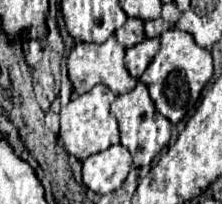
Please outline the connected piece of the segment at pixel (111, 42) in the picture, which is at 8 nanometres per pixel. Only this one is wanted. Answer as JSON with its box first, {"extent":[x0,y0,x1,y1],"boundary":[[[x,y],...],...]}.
{"extent":[67,37,137,95],"boundary":[[[109,37],[105,43],[77,43],[73,47],[69,59],[67,59],[69,79],[73,83],[75,93],[83,95],[83,93],[91,91],[99,83],[107,85],[115,95],[131,91],[137,85],[137,81],[129,75],[125,63],[123,63],[123,57],[125,57],[125,49],[117,43],[115,37]]]}

